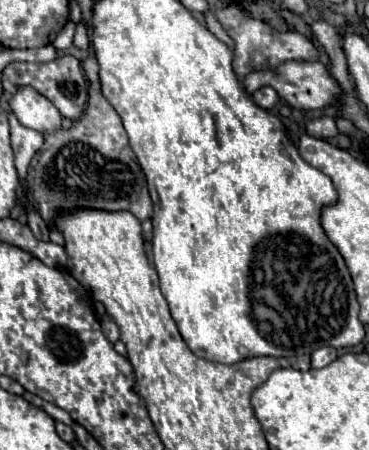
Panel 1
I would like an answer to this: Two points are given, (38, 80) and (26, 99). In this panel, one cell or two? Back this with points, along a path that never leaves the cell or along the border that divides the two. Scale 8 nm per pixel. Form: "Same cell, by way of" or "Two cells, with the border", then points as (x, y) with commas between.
Two cells, with the border (12, 95), (23, 88), (33, 88), (41, 96), (45, 96), (47, 100), (50, 100), (51, 104), (59, 110), (61, 116), (64, 116), (66, 121)

